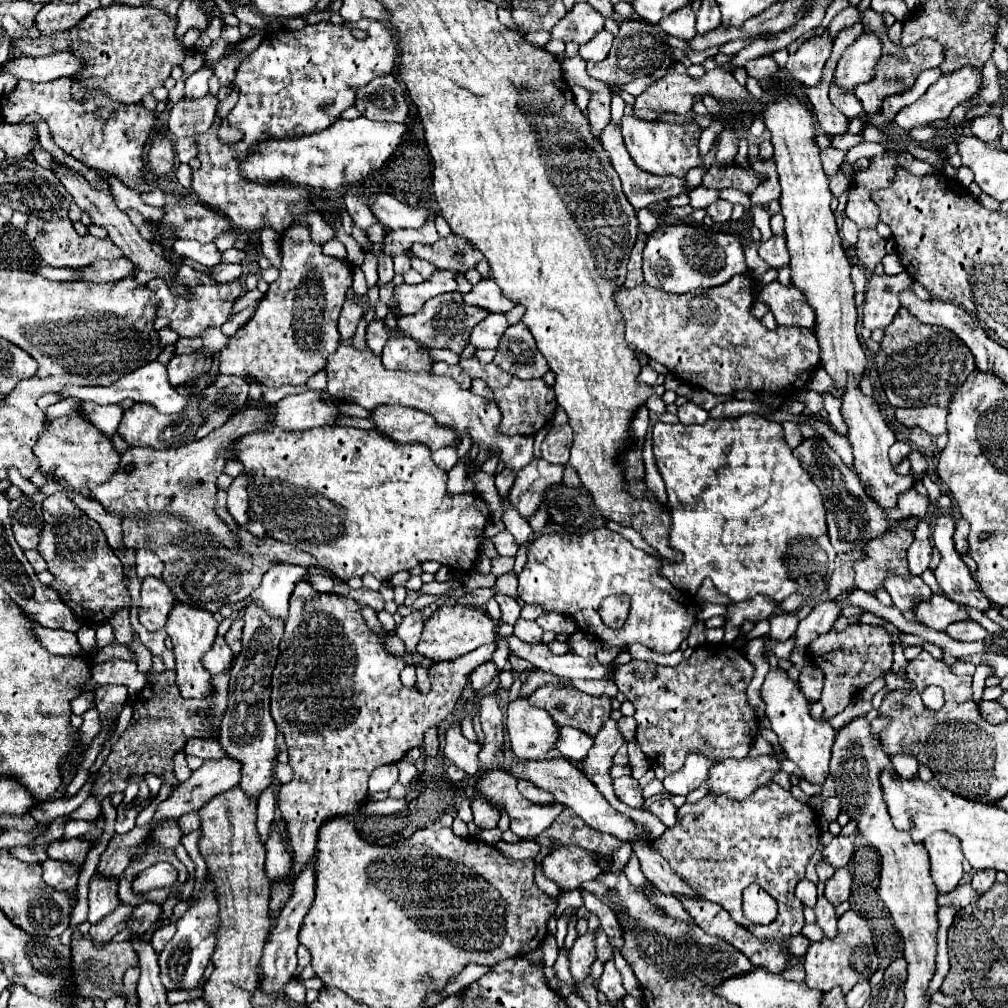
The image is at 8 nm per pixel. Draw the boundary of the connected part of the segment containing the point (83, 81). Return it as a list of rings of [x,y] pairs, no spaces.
[[[146,5],[98,7],[82,19],[78,27],[70,29],[72,53],[86,63],[82,73],[74,77],[72,97],[82,101],[86,91],[100,89],[110,95],[110,99],[140,103],[140,99],[154,87],[160,87],[170,77],[172,67],[180,65],[186,57],[186,49],[174,37],[174,31],[174,19],[166,19],[166,15],[158,15],[158,11]]]

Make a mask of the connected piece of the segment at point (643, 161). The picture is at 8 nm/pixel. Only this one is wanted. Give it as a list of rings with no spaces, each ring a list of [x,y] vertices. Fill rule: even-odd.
[[[624,115],[622,117],[622,137],[626,143],[626,149],[634,163],[652,173],[652,175],[674,175],[684,179],[686,173],[694,167],[700,167],[700,151],[698,151],[698,139],[700,139],[702,127],[696,123],[646,123],[642,119],[634,119]]]

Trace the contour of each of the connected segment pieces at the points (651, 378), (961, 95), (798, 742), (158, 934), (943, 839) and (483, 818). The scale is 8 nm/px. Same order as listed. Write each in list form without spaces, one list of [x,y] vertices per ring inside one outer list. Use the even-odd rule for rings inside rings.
[[[642,367],[640,375],[638,375],[638,381],[640,383],[646,383],[646,385],[662,385],[664,383],[664,375],[656,373],[652,367]]]
[[[962,67],[950,75],[942,75],[934,85],[928,87],[928,91],[912,105],[904,107],[898,115],[896,115],[896,125],[902,129],[912,129],[912,127],[920,127],[920,125],[928,125],[936,119],[948,119],[948,115],[952,113],[952,109],[968,99],[972,99],[978,91],[982,89],[982,73],[976,67]]]
[[[770,669],[766,681],[760,689],[762,701],[766,705],[766,717],[772,723],[772,731],[778,735],[780,747],[784,749],[786,757],[792,759],[804,773],[806,781],[822,785],[828,777],[828,763],[830,763],[830,749],[834,743],[834,729],[828,723],[818,723],[810,715],[810,703],[806,695],[800,691],[800,685],[788,677],[782,669]]]
[[[174,921],[170,923],[170,925],[166,925],[166,927],[162,927],[162,929],[156,929],[154,933],[152,933],[152,943],[154,943],[154,949],[160,953],[162,951],[162,947],[174,937],[174,931],[176,931],[176,927],[174,927]]]
[[[942,831],[930,835],[924,841],[924,847],[930,855],[930,873],[940,893],[950,893],[956,889],[960,879],[964,877],[962,871],[962,849],[952,835]]]
[[[472,797],[472,813],[474,813],[474,821],[476,825],[480,825],[482,829],[494,829],[500,821],[500,811],[496,807],[492,807],[492,803],[484,797]]]

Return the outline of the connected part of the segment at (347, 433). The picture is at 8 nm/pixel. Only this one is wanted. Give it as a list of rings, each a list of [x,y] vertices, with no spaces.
[[[268,427],[264,431],[254,431],[248,435],[242,435],[234,441],[232,455],[244,465],[242,475],[248,475],[248,495],[250,495],[250,507],[248,517],[260,521],[266,527],[268,537],[286,541],[306,553],[310,553],[320,567],[326,567],[334,571],[342,581],[348,581],[350,577],[364,577],[366,573],[372,573],[378,581],[386,583],[390,577],[398,571],[410,571],[412,567],[424,563],[424,561],[436,561],[440,565],[450,565],[458,573],[468,573],[474,567],[474,561],[478,557],[478,547],[484,541],[484,525],[490,519],[490,511],[486,511],[486,503],[480,495],[464,493],[464,495],[448,495],[444,491],[446,487],[446,473],[438,469],[430,457],[430,449],[422,443],[402,445],[392,441],[390,437],[378,433],[378,431],[362,431],[356,427],[318,427],[310,431],[284,431],[280,427]]]

